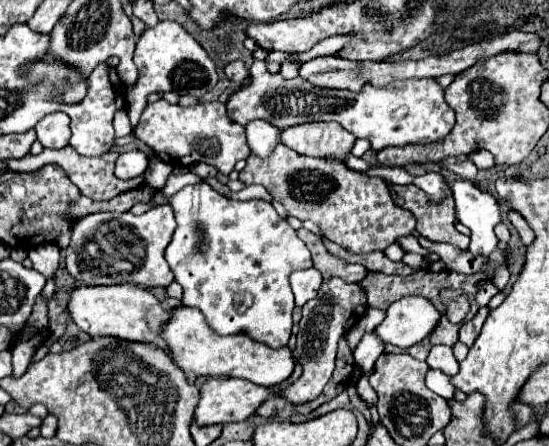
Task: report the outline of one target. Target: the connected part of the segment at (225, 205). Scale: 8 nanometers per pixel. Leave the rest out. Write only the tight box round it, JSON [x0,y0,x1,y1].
[165,183,311,349]

